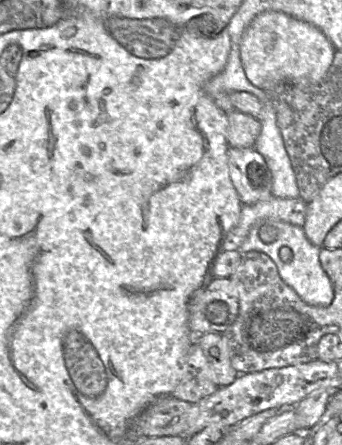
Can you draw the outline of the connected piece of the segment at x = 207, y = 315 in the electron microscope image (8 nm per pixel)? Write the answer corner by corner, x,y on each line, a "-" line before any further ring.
212,278
205,289
190,302
189,327
193,334
223,333
235,322
239,313
239,299
230,278

